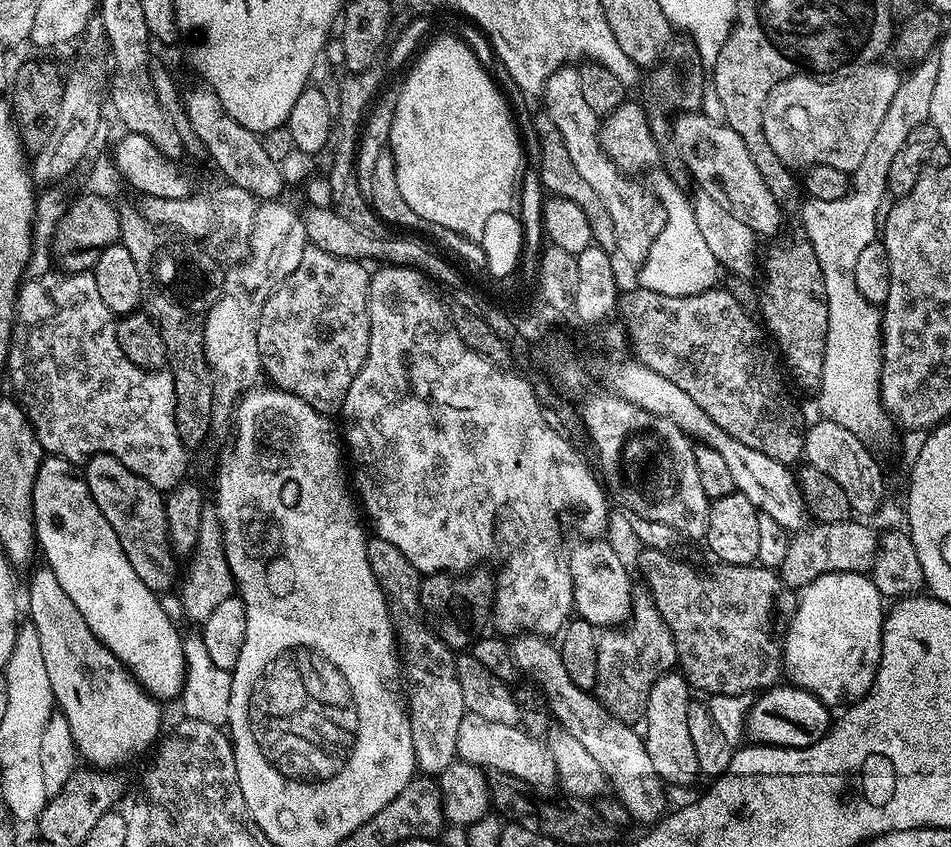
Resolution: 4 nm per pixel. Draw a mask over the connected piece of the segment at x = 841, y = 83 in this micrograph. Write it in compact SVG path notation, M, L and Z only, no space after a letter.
M884 63L867 64L833 78L821 78L811 74L791 76L774 86L764 107L764 129L766 142L770 142L770 150L774 150L780 161L793 170L805 170L821 164L852 174L861 165L865 151L873 141L878 126L882 124L902 81L902 73Z

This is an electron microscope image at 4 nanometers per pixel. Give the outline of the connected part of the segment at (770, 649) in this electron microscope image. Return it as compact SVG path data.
M645 547L640 556L640 572L644 575L644 580L648 583L647 595L651 596L658 614L666 622L670 634L674 638L676 647L676 658L679 671L693 689L701 688L704 694L717 696L718 694L759 694L766 688L775 688L782 676L782 665L784 662L784 633L788 630L788 623L792 621L792 616L796 612L798 596L793 589L785 586L779 575L771 568L762 568L759 563L755 564L720 564L717 572L699 572L696 568L691 568L688 564L683 564L680 560L675 560L672 554L659 552L658 549Z

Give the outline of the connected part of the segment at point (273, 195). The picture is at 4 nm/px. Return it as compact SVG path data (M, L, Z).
M206 86L192 88L188 93L183 93L182 108L184 104L183 119L187 120L191 135L196 135L200 139L202 147L208 151L210 159L216 163L216 168L225 177L227 183L234 186L242 186L251 196L255 196L257 201L274 200L285 195L284 187L286 181L280 165L274 162L274 158L266 155L266 150L262 150L260 136L255 132L246 130L218 102L218 98Z

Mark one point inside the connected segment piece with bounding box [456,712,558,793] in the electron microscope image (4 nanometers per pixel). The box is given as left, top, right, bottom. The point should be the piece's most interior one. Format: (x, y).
(497, 746)

